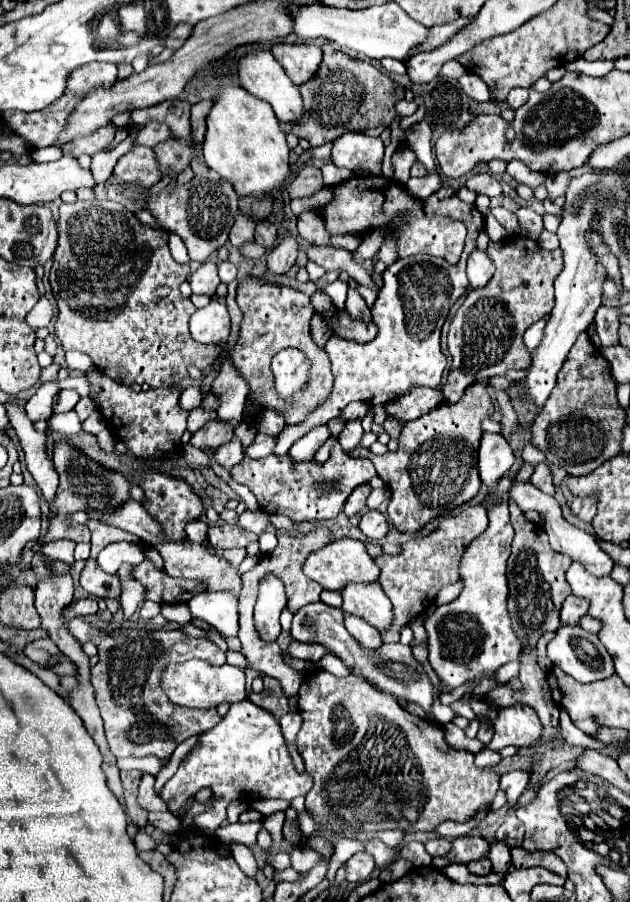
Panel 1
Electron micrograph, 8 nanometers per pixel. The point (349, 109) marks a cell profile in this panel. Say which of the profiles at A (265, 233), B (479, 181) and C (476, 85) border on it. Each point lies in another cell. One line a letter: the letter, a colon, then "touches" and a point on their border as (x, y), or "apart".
A: apart
B: apart
C: apart

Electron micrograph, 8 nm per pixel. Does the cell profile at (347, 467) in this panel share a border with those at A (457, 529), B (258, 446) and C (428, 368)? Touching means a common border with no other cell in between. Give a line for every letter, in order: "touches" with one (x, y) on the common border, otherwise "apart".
A: apart
B: touches (258, 458)
C: touches (279, 456)

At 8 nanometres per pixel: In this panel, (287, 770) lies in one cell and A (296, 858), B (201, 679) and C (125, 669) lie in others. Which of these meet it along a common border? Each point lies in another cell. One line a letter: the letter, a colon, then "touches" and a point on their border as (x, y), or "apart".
A: apart
B: touches (238, 702)
C: touches (213, 727)

